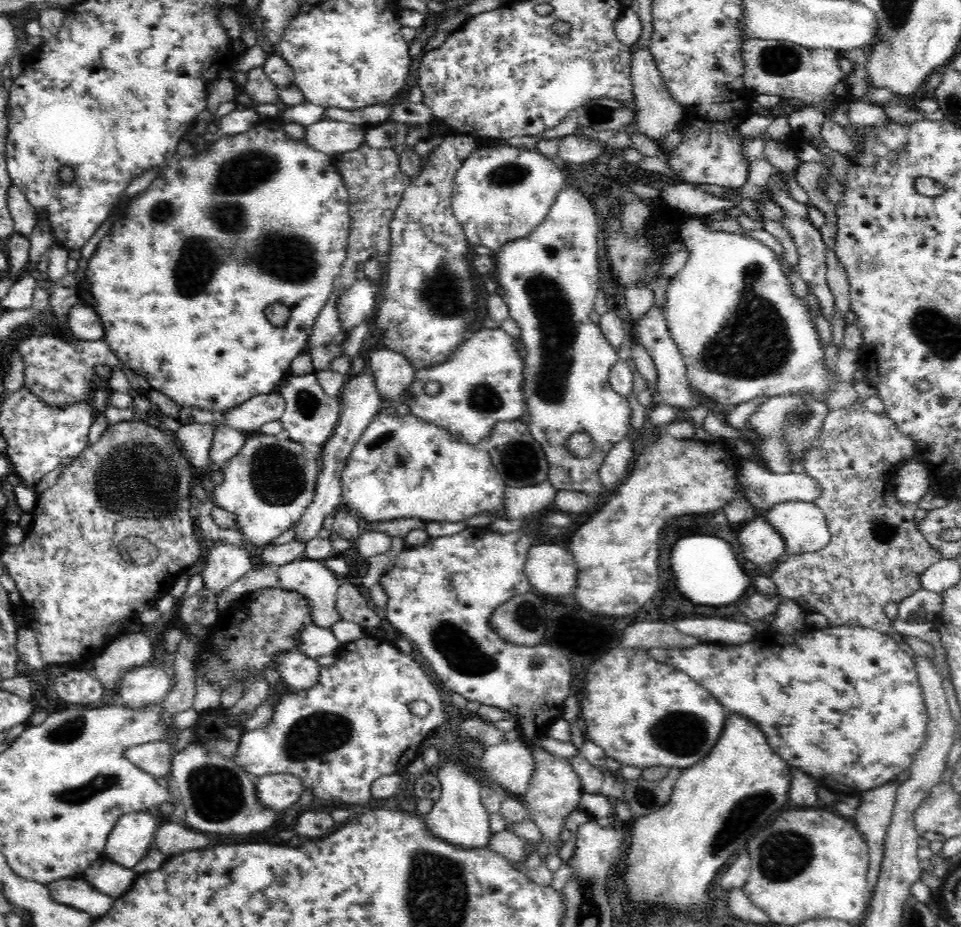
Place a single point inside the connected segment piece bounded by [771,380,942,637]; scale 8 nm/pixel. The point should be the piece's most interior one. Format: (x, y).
(876, 555)

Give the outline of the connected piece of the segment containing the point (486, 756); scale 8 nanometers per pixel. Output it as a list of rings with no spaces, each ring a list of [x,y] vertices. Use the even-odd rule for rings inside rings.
[[[521,738],[487,746],[478,762],[478,771],[518,797],[526,794],[534,770],[536,761]]]

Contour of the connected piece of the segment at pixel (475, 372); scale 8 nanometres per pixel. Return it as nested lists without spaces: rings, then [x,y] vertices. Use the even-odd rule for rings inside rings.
[[[478,326],[446,362],[418,369],[400,401],[414,416],[447,430],[460,442],[482,446],[497,423],[525,416],[526,405],[521,393],[523,364],[516,340],[506,331]],[[431,380],[441,386],[440,392],[433,396],[424,390],[426,382]]]

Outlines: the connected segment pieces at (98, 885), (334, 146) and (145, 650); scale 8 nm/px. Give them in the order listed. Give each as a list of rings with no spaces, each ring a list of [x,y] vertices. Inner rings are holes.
[[[104,856],[92,862],[83,874],[86,882],[98,892],[116,899],[132,886],[136,872],[134,869],[120,866]]]
[[[328,118],[305,127],[304,140],[319,152],[336,156],[357,150],[366,144],[367,128],[362,125],[338,122]]]
[[[142,632],[120,634],[94,659],[94,672],[107,690],[117,690],[119,680],[135,667],[153,661],[152,642]]]

